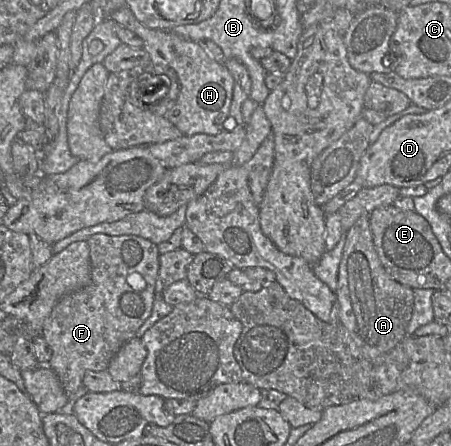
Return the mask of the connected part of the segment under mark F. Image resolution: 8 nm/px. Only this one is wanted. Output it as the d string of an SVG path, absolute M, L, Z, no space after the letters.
M103 233L88 238L91 262L91 283L78 291L61 297L43 323L41 336L52 349L48 366L58 376L68 397L83 386L87 371L105 371L110 361L150 316L155 299L159 272L158 247L148 239L135 235L109 236Z

